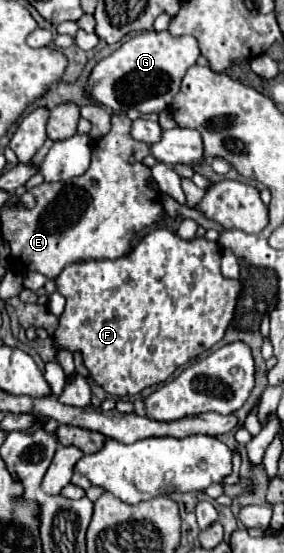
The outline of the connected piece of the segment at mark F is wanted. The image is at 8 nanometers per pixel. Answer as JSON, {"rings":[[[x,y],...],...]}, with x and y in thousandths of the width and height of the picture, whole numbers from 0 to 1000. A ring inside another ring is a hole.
{"rings":[[[539,414],[532,421],[518,421],[496,432],[496,439],[461,458],[447,458],[447,461],[433,461],[419,468],[356,468],[356,472],[257,476],[257,479],[243,479],[243,483],[229,483],[215,490],[215,497],[194,505],[194,512],[201,512],[201,526],[208,530],[215,530],[215,515],[222,515],[222,537],[236,544],[229,559],[222,559],[215,573],[208,573],[208,591],[194,599],[201,627],[229,627],[243,635],[285,635],[292,638],[292,656],[306,660],[327,689],[342,696],[356,696],[398,718],[454,718],[454,714],[489,711],[511,700],[539,700],[539,696],[560,696],[560,693],[588,689],[616,675],[616,667],[658,660],[665,653],[694,649],[708,638],[736,635],[757,620],[771,620],[785,613],[799,591],[820,580],[835,544],[842,544],[842,537],[856,530],[856,515],[849,515],[842,505],[799,505],[778,494],[778,443],[771,439],[729,436],[715,429],[701,429],[687,436],[644,436],[623,425],[595,421],[588,414]]]}

